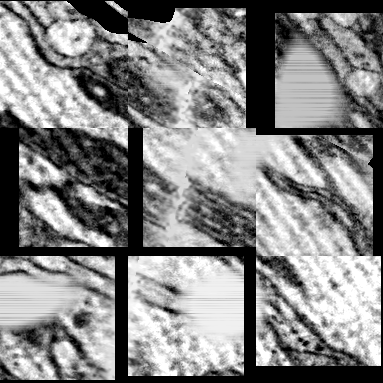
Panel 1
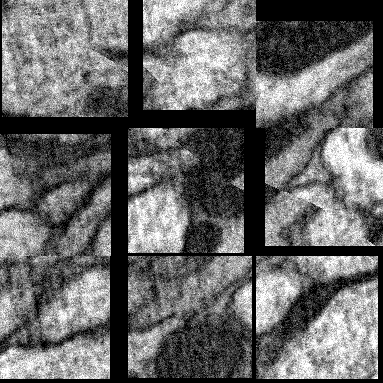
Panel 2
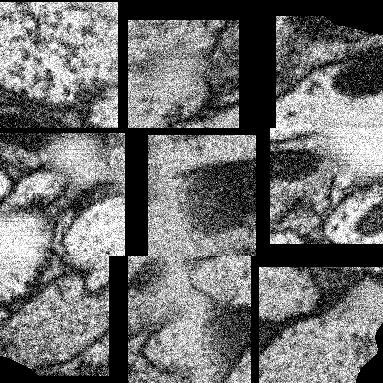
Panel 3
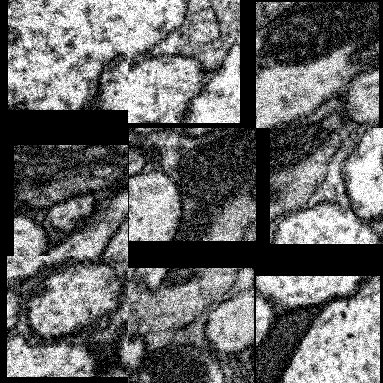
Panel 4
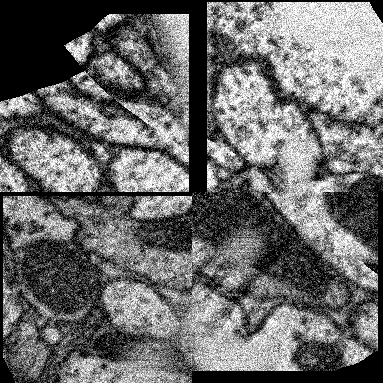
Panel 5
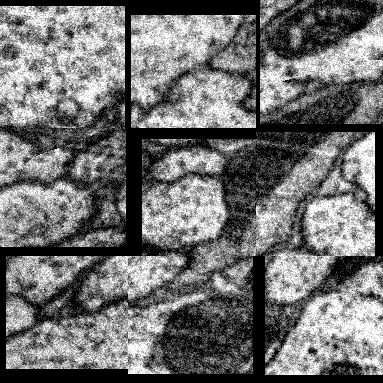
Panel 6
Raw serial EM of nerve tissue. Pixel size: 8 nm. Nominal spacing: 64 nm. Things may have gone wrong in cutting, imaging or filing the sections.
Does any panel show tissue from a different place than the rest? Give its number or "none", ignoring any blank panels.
1

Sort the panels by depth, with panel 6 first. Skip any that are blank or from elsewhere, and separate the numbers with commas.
6, 2, 5, 4, 3

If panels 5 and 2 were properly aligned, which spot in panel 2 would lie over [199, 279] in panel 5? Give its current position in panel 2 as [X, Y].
[290, 231]

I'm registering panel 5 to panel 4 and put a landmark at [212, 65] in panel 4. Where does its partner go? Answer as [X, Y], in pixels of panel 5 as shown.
[315, 160]

